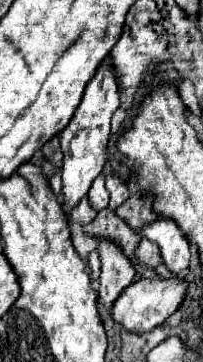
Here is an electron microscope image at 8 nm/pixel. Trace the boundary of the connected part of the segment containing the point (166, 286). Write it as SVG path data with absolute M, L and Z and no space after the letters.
M152 278L152 280L138 280L134 284L128 286L128 290L122 290L122 294L118 296L118 302L114 302L112 306L112 320L122 324L128 332L134 334L142 334L152 330L154 326L160 326L168 316L172 316L176 312L176 308L180 306L182 298L186 292L186 284L178 278Z

